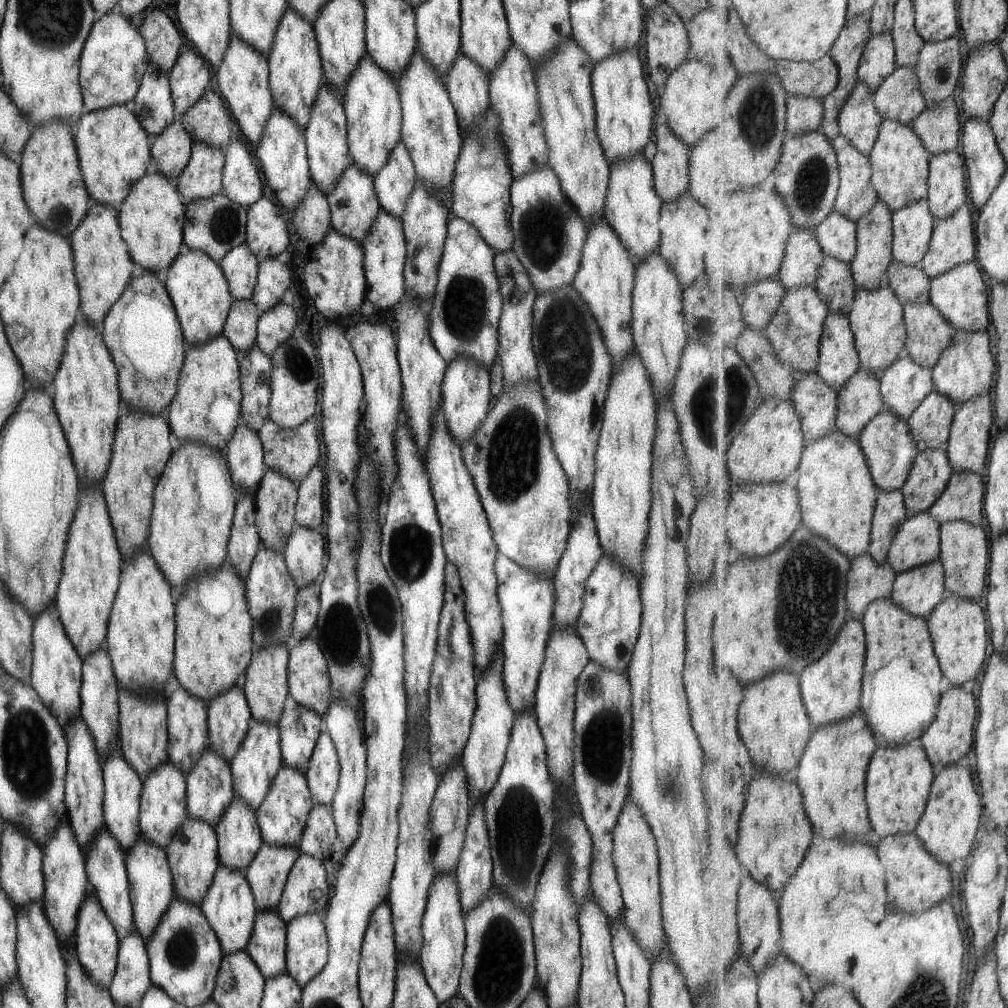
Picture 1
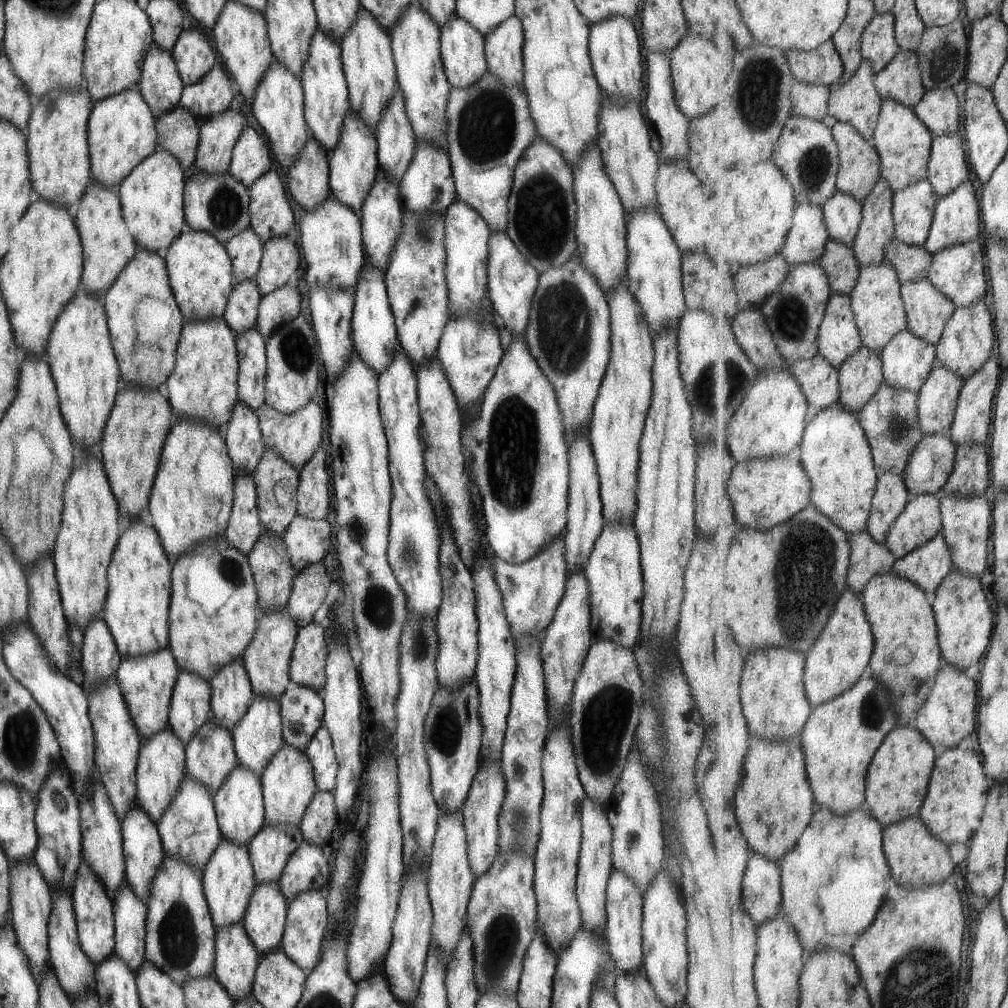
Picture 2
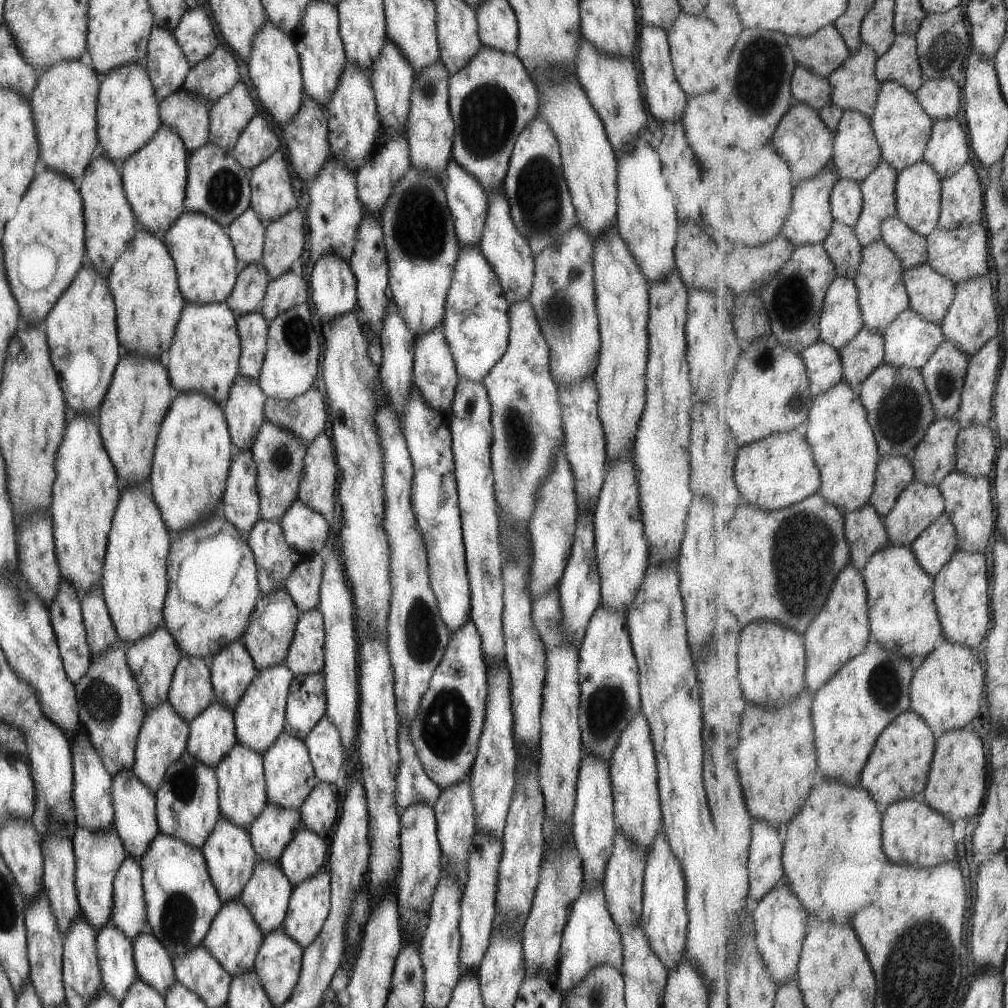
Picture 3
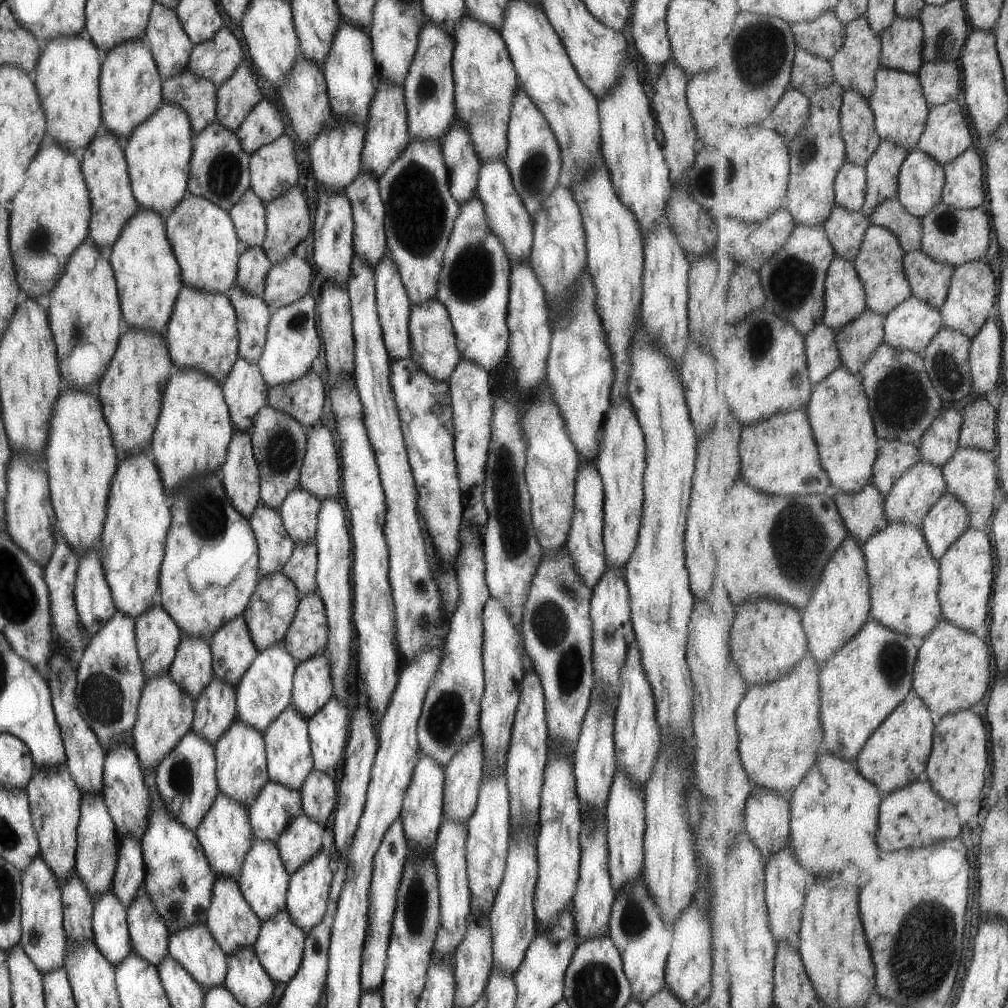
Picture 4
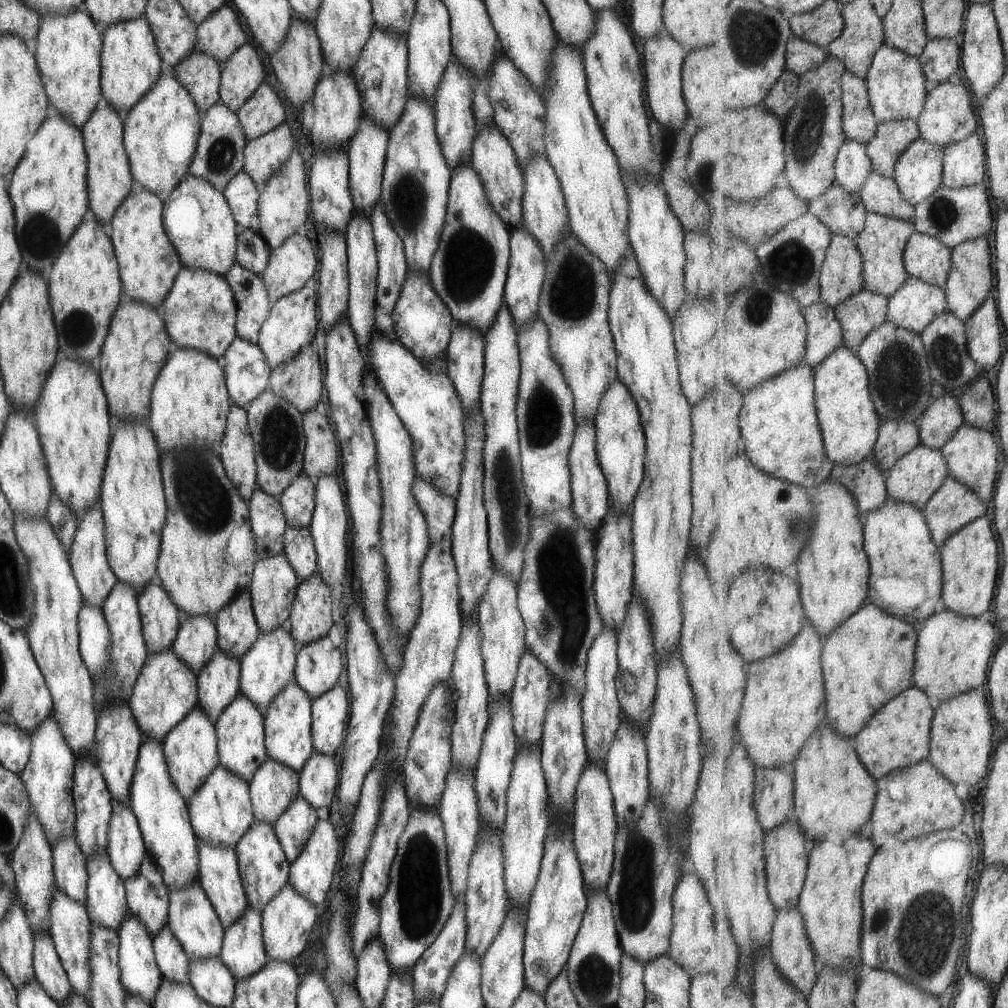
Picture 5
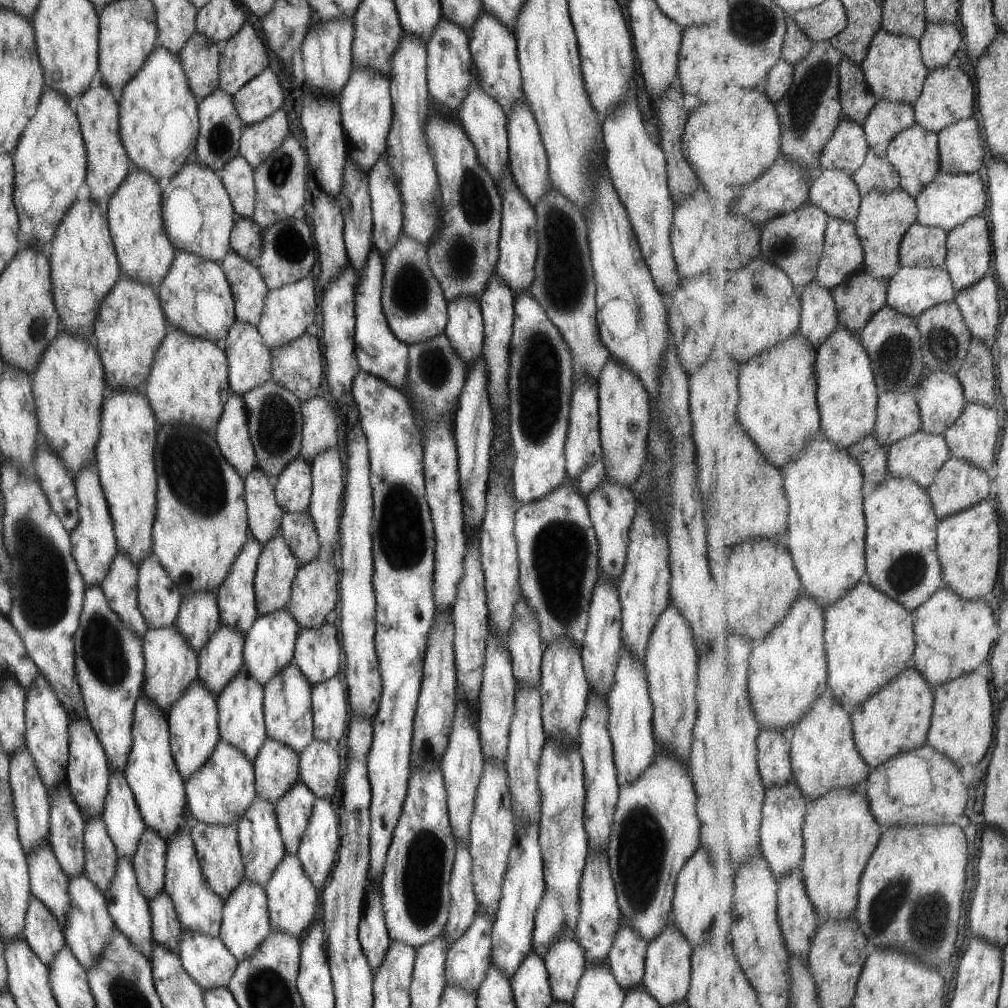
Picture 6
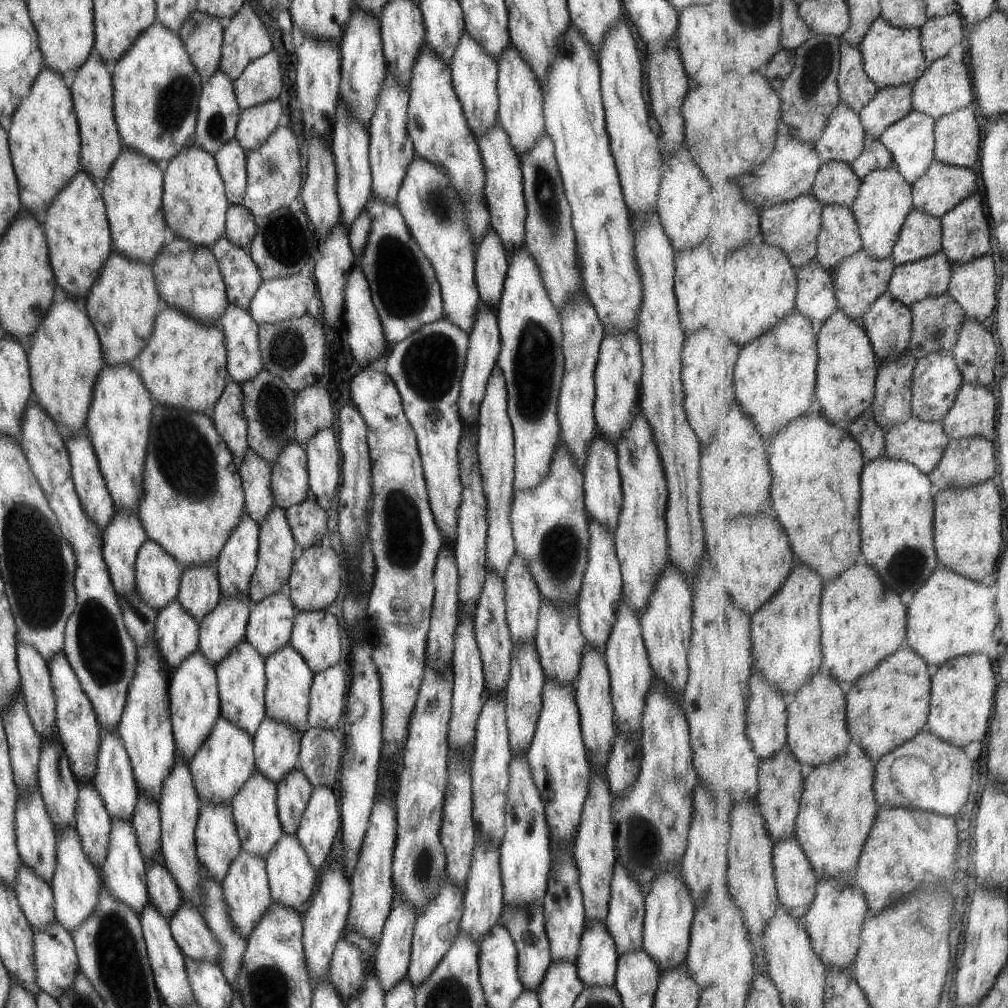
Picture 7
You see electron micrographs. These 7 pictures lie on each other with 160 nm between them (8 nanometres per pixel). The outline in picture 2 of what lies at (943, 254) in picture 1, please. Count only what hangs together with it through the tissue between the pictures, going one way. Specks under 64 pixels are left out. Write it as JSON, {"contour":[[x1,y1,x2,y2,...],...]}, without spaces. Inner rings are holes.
{"contour":[[971,182,963,184,955,193,938,200,934,222,930,231,930,238,924,248,933,256,941,253,945,248,967,244,981,239,981,212,975,188]]}

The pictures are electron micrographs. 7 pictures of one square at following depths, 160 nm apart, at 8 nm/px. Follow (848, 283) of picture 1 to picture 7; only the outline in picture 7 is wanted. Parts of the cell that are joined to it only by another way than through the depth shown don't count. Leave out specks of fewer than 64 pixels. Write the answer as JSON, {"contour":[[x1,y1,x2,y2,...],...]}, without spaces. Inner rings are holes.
{"contour":[[831,161,819,171,811,194,825,205,839,205,852,208,858,200,863,180,847,163]]}

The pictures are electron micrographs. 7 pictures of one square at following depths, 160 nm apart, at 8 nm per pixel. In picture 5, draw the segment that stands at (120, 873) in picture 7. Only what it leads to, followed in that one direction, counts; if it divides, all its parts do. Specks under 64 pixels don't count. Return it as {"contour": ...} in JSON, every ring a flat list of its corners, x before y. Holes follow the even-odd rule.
{"contour":[[126,911,124,921,117,931,118,938,118,967,120,970,120,985,127,995,134,995,152,1006,155,993,163,976,158,969,152,951,152,940,144,925]]}

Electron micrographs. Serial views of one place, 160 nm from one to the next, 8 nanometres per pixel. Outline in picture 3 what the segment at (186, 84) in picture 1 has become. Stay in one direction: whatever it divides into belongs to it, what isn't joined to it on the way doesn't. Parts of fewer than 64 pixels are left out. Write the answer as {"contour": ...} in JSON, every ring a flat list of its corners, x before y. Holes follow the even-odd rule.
{"contour":[[201,1,183,12,173,35,189,66,207,58,220,40,212,16]]}

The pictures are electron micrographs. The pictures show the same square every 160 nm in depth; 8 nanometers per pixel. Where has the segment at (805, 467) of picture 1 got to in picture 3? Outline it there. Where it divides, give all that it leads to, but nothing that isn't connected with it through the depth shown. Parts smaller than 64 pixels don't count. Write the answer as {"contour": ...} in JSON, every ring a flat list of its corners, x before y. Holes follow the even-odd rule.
{"contour":[[841,380,823,396,814,398,806,436,821,472,822,486,818,494,827,498,827,502,837,506,843,514,867,506,874,494,881,455,867,410,849,382]]}

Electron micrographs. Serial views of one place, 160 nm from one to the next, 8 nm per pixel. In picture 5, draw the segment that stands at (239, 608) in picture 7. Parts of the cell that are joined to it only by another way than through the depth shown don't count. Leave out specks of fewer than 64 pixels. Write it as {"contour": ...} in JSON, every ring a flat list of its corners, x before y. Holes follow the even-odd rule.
{"contour":[[217,648,196,676,197,705,213,724,222,713,222,710,239,694,238,676,240,664,238,660,223,651,219,651]]}

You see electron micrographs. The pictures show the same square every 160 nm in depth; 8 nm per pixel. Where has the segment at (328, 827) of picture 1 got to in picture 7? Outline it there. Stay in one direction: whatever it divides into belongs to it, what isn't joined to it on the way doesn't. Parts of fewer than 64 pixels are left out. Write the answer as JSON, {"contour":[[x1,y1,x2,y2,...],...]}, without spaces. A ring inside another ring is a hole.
{"contour":[[309,727,300,736,297,768,313,787,331,787,342,753,341,742,331,729]]}

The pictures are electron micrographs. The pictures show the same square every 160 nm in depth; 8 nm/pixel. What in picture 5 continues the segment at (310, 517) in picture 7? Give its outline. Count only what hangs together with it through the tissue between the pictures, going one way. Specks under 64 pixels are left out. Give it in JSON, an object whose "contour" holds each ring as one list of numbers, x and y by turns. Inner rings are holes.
{"contour":[[287,527,284,532,282,552,301,581,311,576,316,570,316,552,307,527,294,529]]}

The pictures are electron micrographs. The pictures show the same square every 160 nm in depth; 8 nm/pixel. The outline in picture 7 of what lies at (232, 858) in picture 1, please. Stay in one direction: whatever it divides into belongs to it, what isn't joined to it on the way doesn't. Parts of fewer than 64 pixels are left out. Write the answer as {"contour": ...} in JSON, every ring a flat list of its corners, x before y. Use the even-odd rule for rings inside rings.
{"contour":[[243,640,239,645,234,646,214,669,217,679,220,716,253,738,260,722,265,717,264,686,266,685,266,678,264,675,264,658,260,657,251,648,251,645]]}

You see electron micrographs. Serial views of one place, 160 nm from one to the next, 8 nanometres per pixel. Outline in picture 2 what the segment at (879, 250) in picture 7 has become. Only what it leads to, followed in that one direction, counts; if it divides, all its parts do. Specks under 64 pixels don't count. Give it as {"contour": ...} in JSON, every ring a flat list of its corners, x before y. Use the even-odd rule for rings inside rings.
{"contour":[[885,260,882,266,867,266,860,270,860,278,851,294,854,318,863,338,864,346,882,355,883,350,900,334,908,329,906,303,902,298,902,286,895,268]]}

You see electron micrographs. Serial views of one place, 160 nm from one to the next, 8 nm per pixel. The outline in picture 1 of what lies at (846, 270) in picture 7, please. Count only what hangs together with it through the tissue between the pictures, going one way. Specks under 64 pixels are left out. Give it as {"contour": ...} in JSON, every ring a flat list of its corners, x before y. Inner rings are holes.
{"contour":[[863,368,839,390,838,400,836,427,855,439,877,414,886,410,880,378]]}

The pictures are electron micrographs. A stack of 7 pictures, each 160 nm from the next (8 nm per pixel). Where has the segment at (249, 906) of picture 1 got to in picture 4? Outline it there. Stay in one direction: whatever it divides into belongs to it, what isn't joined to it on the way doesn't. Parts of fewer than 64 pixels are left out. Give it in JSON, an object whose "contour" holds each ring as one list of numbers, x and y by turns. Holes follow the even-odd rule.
{"contour":[[218,790,208,811,195,827,194,833,213,874,236,882,242,869,244,856,255,840,250,829,248,811]]}

